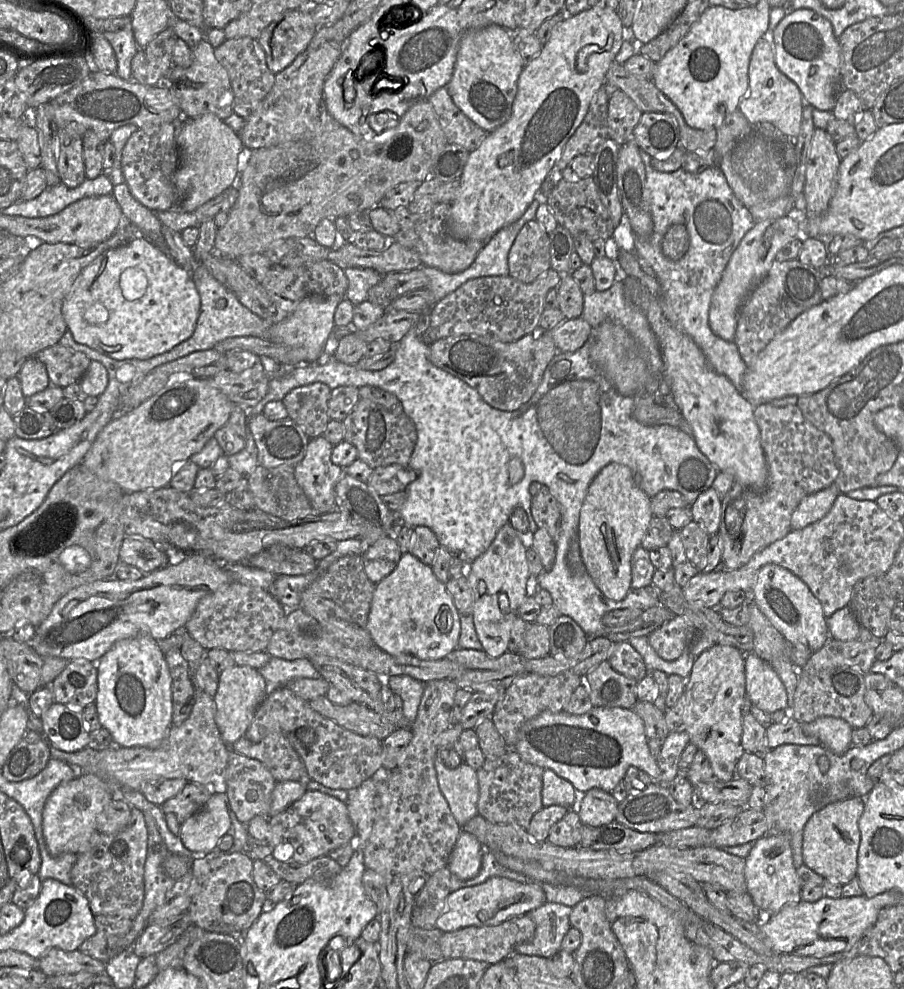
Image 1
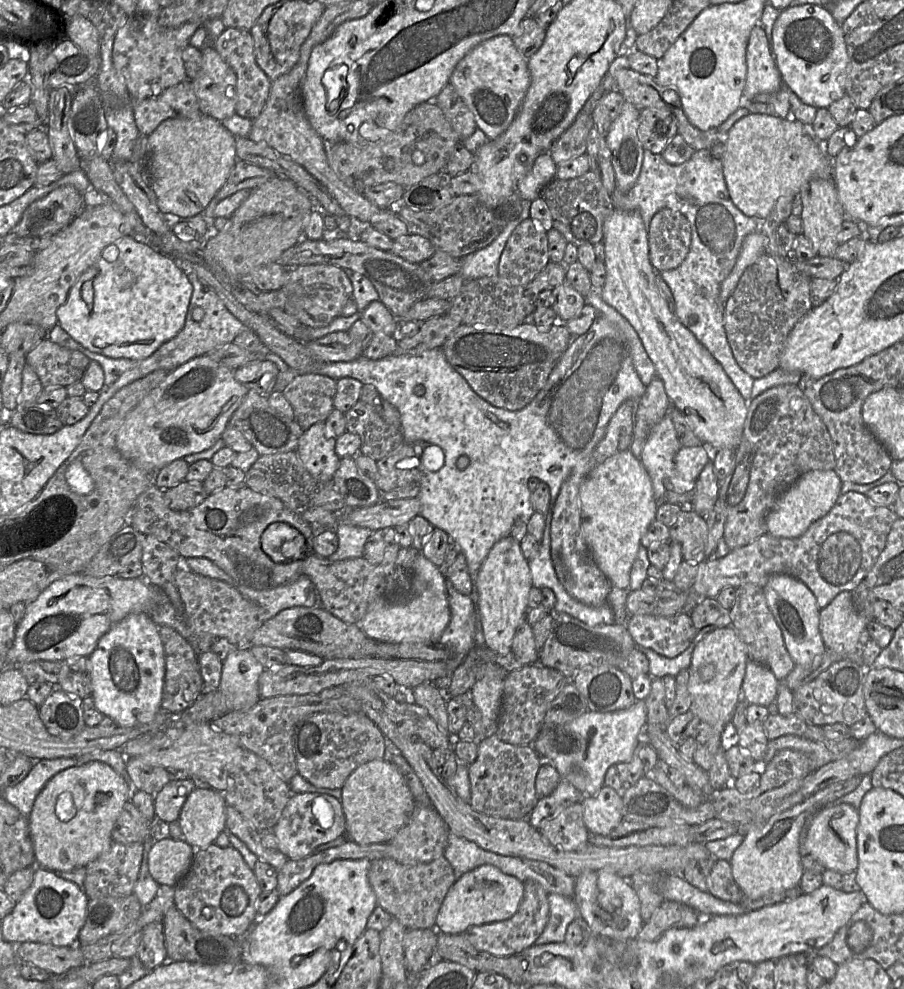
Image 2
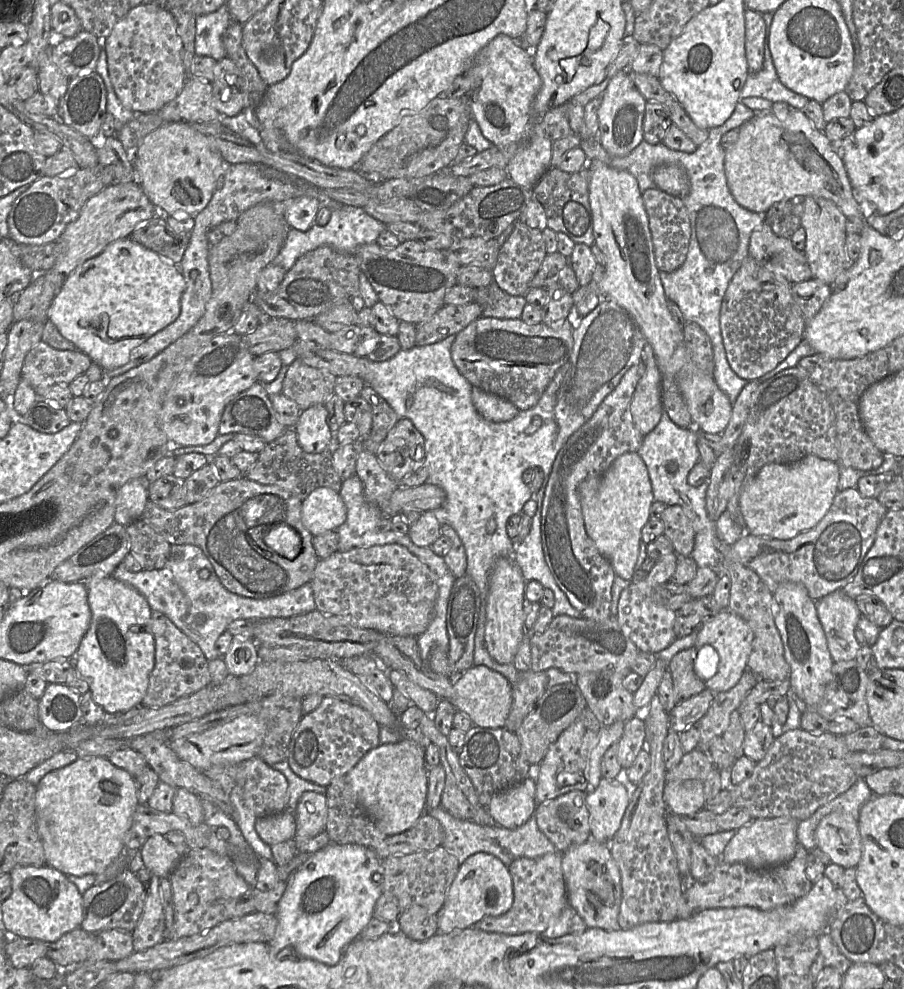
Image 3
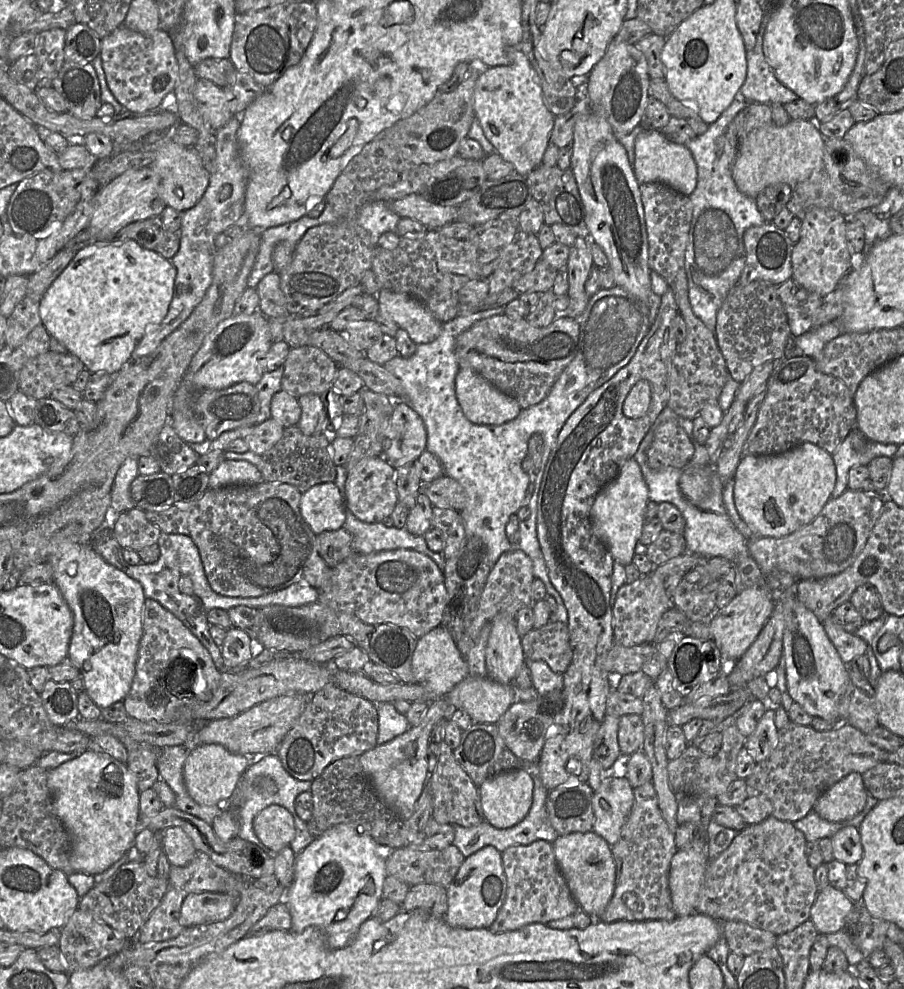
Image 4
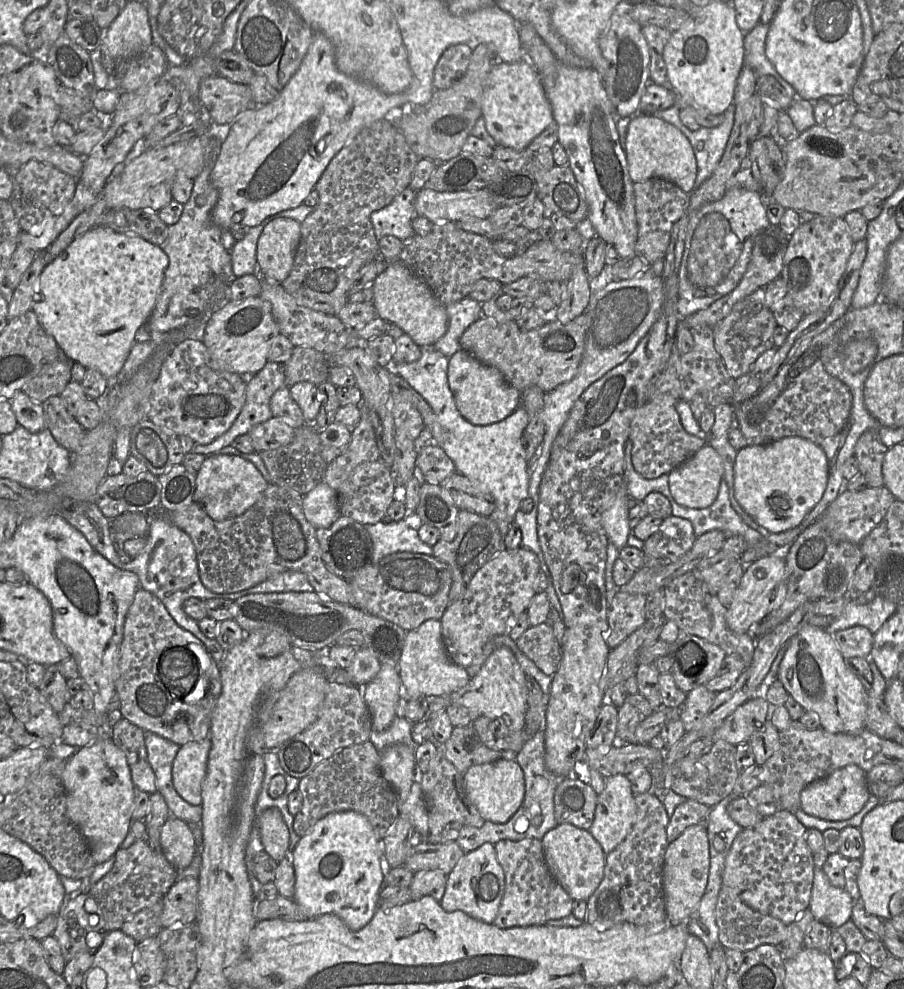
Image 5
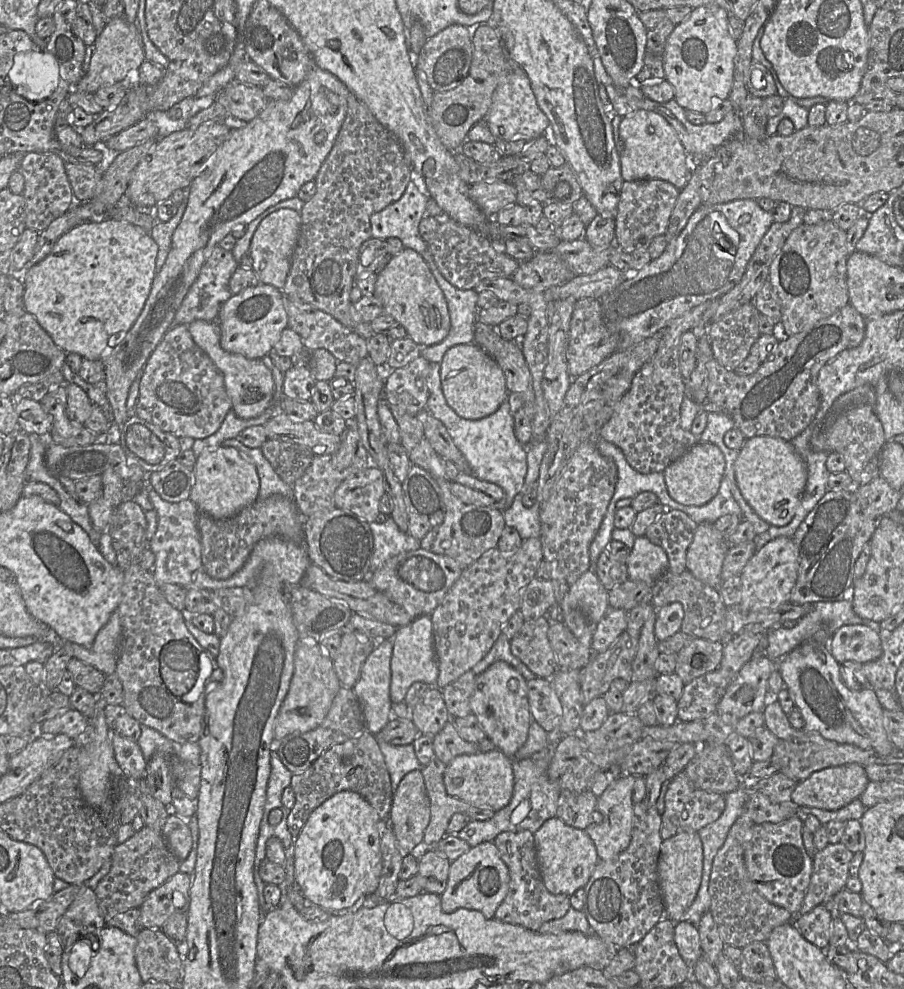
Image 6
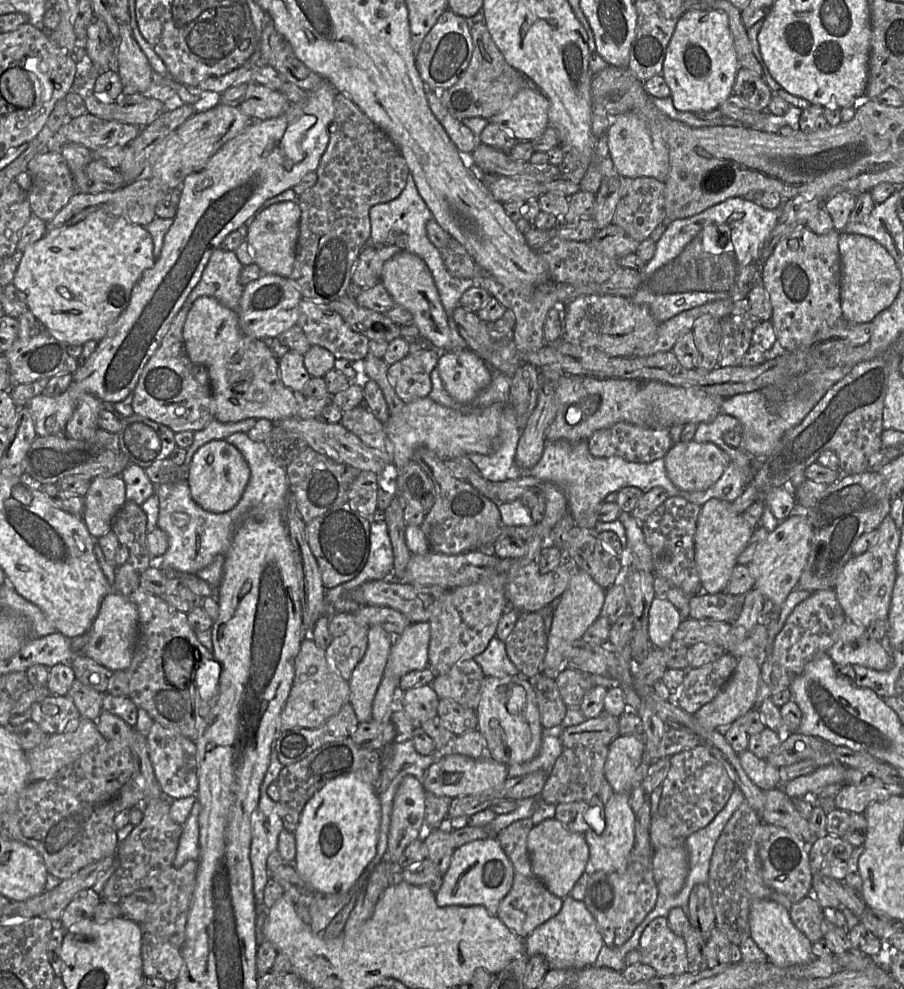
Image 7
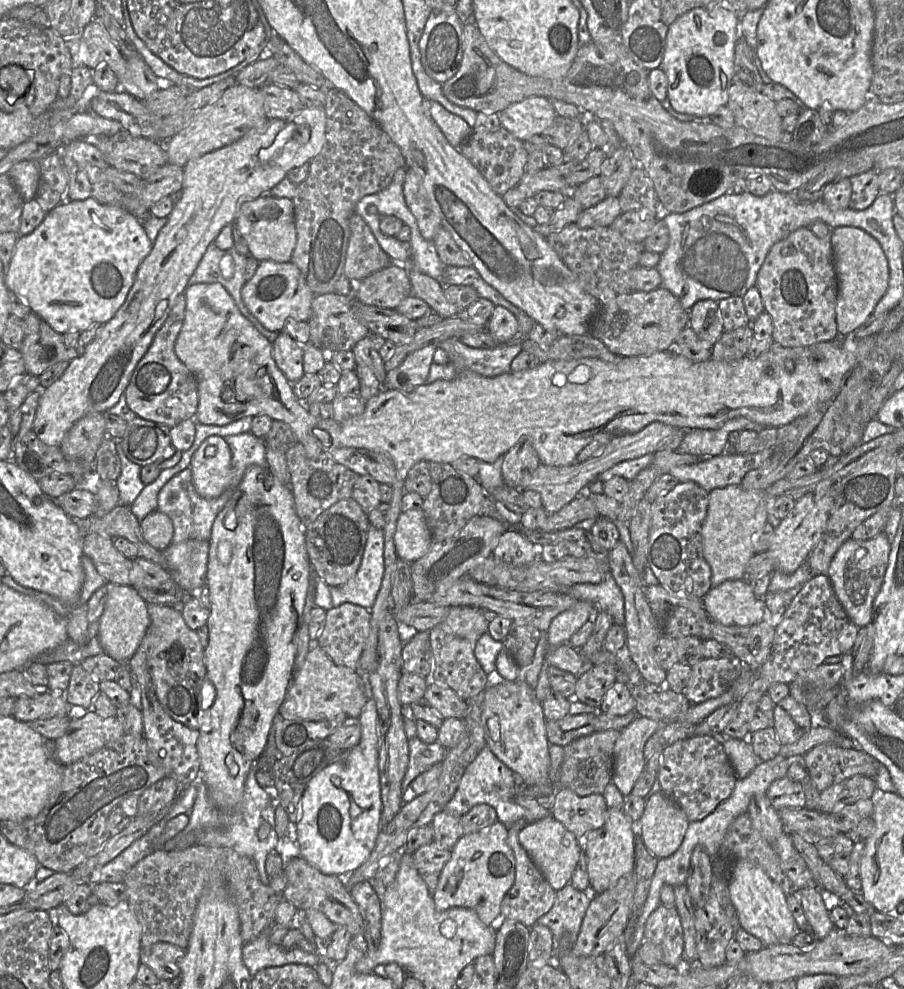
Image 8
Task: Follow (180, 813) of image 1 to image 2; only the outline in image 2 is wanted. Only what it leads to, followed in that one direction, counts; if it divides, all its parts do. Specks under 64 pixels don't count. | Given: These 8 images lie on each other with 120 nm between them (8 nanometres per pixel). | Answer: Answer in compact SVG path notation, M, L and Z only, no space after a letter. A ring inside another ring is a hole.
M191 778L173 779L155 796L155 814L165 823L178 822L181 809L196 788Z

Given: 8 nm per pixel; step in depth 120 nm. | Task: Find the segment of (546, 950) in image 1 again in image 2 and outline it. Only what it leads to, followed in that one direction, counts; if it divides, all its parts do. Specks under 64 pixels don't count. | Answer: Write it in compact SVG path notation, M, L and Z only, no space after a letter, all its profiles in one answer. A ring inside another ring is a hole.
M549 894L548 902L549 919L535 945L564 942L567 927L579 917L578 908L573 898L560 894Z

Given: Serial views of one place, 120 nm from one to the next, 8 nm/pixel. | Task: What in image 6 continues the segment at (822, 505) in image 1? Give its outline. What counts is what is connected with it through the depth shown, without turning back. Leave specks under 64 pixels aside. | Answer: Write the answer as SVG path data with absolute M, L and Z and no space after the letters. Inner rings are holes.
M772 436L745 440L734 464L738 488L753 510L771 526L791 522L807 481L807 469L790 441Z

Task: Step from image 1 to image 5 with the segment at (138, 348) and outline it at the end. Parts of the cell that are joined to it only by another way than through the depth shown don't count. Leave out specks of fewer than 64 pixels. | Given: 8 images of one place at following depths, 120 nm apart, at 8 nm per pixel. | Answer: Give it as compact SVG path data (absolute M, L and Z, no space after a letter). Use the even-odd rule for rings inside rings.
M94 226L71 242L40 274L39 294L35 295L31 311L71 362L77 362L86 369L97 370L106 378L107 388L96 399L103 419L107 415L109 394L111 389L117 386L117 376L135 343L136 332L151 316L168 263L167 255L159 246L137 235L127 235L110 228Z

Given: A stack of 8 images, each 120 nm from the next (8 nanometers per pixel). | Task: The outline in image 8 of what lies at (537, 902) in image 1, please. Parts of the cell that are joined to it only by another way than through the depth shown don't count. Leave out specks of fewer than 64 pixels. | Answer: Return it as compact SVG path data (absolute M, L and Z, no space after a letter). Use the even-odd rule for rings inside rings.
M497 820L487 828L459 838L433 895L438 911L443 912L452 907L468 908L474 910L488 926L495 926L499 922L502 900L516 876L516 860L507 837L508 827Z

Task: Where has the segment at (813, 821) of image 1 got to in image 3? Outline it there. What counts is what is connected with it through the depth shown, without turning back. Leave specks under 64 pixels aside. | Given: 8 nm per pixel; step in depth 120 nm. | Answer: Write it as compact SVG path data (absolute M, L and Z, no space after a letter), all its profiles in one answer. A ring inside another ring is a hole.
M843 811L824 816L815 830L816 846L826 853L831 863L844 869L856 867L861 858L861 836L856 821Z

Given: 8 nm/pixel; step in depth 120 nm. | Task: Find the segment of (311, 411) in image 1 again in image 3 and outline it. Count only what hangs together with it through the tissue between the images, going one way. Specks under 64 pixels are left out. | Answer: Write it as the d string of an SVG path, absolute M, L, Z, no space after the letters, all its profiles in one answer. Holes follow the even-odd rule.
M296 358L289 366L282 384L282 394L293 400L303 411L314 405L325 405L328 399L335 394L336 377L329 371L318 369L305 364L301 359Z

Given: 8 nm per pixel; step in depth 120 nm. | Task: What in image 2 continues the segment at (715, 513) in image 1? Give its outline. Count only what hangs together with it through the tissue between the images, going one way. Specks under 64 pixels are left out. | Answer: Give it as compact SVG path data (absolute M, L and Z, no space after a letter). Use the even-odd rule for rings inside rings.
M713 462L706 464L701 471L694 488L692 511L703 517L711 512L719 495L719 484L715 475Z

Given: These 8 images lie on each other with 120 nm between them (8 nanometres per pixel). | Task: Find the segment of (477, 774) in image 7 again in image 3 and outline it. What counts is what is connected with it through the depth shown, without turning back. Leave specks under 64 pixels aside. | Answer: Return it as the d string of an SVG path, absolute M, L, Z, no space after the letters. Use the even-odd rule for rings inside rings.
M530 777L496 793L487 811L498 826L515 829L525 824L536 808L536 781Z

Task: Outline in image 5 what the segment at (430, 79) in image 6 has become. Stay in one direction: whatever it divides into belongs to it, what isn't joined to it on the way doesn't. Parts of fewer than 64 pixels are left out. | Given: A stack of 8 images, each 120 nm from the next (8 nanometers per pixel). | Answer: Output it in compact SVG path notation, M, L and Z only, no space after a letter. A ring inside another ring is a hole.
M460 43L449 46L442 53L434 69L434 90L449 89L465 75L472 51L469 45Z

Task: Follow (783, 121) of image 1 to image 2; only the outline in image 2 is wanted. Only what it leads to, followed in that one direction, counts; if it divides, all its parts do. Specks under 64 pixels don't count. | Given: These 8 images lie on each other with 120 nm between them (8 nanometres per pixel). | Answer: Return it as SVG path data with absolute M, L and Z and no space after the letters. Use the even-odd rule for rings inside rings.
M761 24L753 27L747 46L747 77L742 101L755 101L758 94L769 95L769 103L776 115L791 118L791 106L786 91L780 91L783 84L776 66L770 43Z

